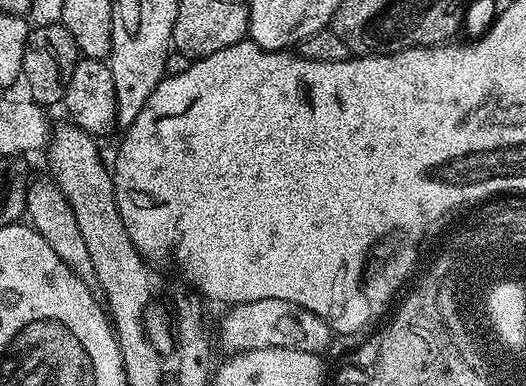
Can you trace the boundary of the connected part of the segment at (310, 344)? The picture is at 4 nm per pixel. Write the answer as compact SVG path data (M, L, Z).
M263 298L262 300L254 300L253 302L238 302L229 310L232 311L220 322L220 342L218 338L219 349L221 346L226 352L225 355L228 356L245 354L251 350L261 350L262 348L270 348L271 346L294 348L298 352L310 352L311 354L323 355L331 344L334 335L334 332L326 324L326 320L314 316L314 312L310 312L310 308L302 308L290 300Z

